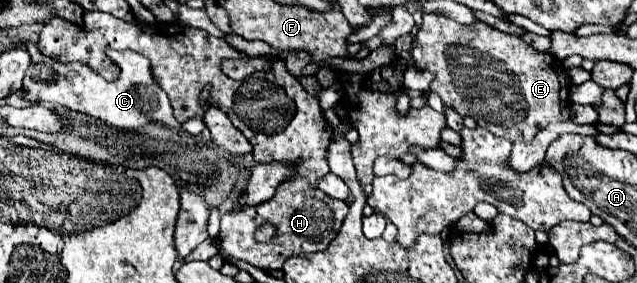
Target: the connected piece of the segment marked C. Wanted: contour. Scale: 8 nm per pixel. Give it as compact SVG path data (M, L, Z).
M27 43L27 51L33 57L33 65L29 67L29 73L25 73L21 87L25 99L41 101L45 105L63 105L71 111L85 113L119 129L139 129L147 121L181 129L181 123L177 123L177 119L173 117L173 109L167 93L151 77L147 57L133 51L121 51L119 79L105 81L101 75L93 73L87 65L61 65L41 55L35 43Z

